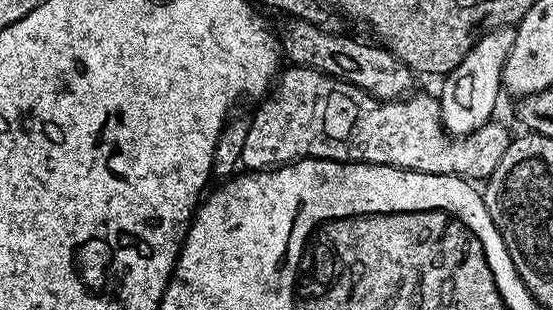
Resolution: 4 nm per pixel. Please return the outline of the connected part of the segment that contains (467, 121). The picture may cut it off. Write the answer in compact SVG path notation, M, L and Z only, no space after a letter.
M497 27L495 31L477 36L468 57L464 57L464 61L460 61L460 65L445 76L443 83L446 84L440 94L442 125L451 136L471 135L495 118L494 110L498 107L498 95L503 94L502 74L514 44L514 32L514 27Z

